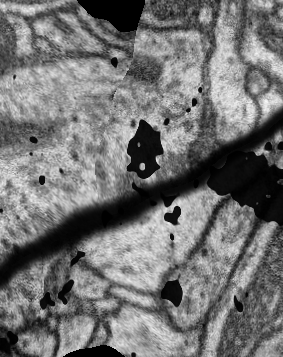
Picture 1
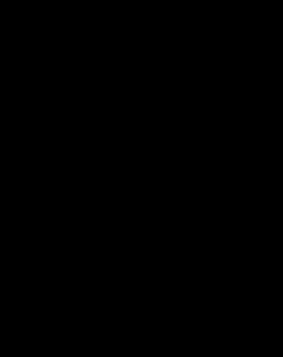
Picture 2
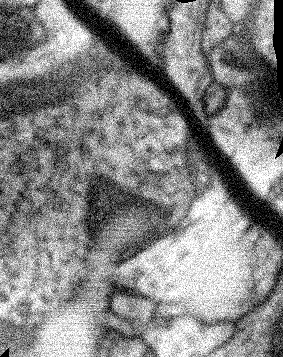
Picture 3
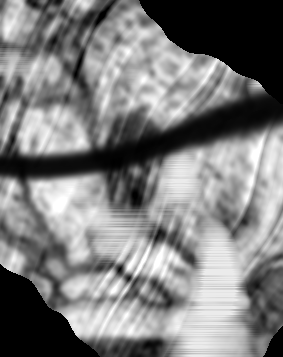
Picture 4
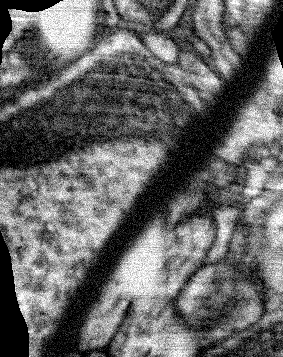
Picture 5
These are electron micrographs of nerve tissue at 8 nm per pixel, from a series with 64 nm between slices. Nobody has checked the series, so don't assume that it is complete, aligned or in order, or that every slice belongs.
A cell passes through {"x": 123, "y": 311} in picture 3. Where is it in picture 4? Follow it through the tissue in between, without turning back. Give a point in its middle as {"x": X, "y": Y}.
{"x": 41, "y": 77}

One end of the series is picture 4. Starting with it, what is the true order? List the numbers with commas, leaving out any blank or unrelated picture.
4, 1, 3, 5

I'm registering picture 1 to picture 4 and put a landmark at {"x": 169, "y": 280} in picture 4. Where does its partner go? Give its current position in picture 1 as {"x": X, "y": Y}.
{"x": 232, "y": 81}

